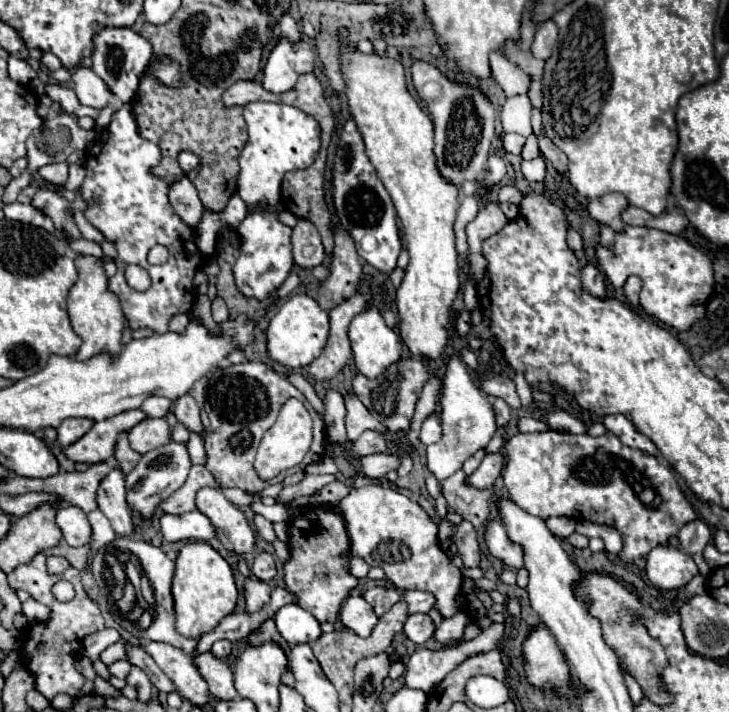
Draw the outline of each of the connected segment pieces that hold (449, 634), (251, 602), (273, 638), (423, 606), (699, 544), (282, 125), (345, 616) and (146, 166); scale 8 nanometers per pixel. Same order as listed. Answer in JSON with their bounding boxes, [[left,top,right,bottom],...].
[[433,612,469,646],[245,584,271,614],[245,618,283,646],[403,590,435,614],[679,520,711,576],[237,102,319,212],[339,594,379,638],[81,102,205,334]]

